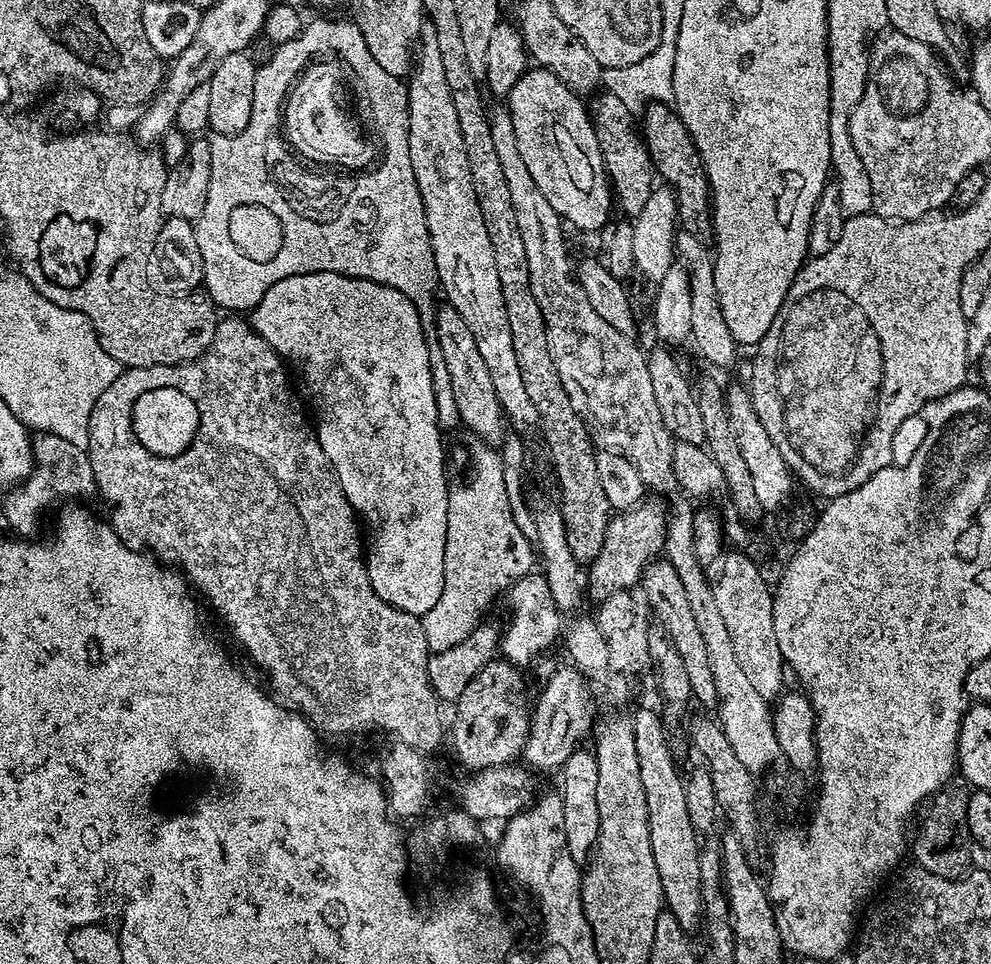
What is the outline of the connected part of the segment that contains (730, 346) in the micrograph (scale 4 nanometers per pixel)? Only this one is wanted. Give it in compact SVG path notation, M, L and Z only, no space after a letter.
M681 231L675 239L675 255L679 263L687 269L689 294L691 299L691 343L716 368L728 368L736 360L738 345L726 326L716 285L716 266L709 246L703 245L693 235Z

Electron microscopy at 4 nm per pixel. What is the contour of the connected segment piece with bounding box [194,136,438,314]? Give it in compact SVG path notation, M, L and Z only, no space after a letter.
M380 136L380 142L384 154L380 154L380 158L370 165L376 176L369 171L372 180L376 180L376 184L372 184L372 220L338 220L333 215L332 206L321 208L320 216L324 220L303 216L294 205L288 204L288 179L294 168L285 157L284 161L280 156L265 155L260 164L256 164L256 156L240 156L240 164L212 163L205 209L194 225L204 267L203 287L213 304L244 314L262 302L262 294L266 294L274 282L282 282L282 278L311 272L337 272L385 284L406 294L406 298L415 304L417 312L427 313L427 308L433 307L432 295L435 292L437 295L438 281L418 182L410 166L410 150L404 152L404 156L396 156L396 164L388 164L388 160L392 160L392 156L388 156L388 140Z

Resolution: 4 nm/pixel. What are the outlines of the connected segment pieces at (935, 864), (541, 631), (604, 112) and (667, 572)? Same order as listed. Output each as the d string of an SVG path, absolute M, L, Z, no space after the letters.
M945 786L931 797L927 805L928 813L925 814L924 821L921 822L920 829L916 832L916 837L913 840L911 837L910 856L912 852L913 858L916 859L913 861L938 878L959 880L973 867L971 864L974 845L964 827L969 793L952 787Z
M536 570L517 580L508 589L506 599L508 599L508 625L503 625L499 651L509 664L531 665L539 661L547 653L544 651L555 642L556 635L560 632L562 615L554 604L554 598L551 597L547 578Z
M599 93L590 102L590 115L598 139L599 149L602 150L605 171L608 174L617 205L635 218L644 209L651 192L656 187L656 173L646 143L640 135L637 123L634 124L634 114L627 105L614 94Z
M664 558L651 561L644 566L640 577L646 602L655 618L660 624L663 635L668 637L673 646L679 650L679 657L689 677L693 699L710 708L717 705L717 692L712 678L712 671L706 656L706 646L698 632L695 619L691 613L690 605L686 600L686 592L672 565Z

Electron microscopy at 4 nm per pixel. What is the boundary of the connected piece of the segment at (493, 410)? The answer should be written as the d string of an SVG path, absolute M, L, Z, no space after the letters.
M443 306L444 308L437 307L435 309L436 312L436 344L434 340L434 348L440 351L440 360L444 363L444 376L448 379L448 388L452 391L452 404L456 407L456 412L460 415L460 420L465 424L466 427L469 428L470 431L476 435L475 439L479 441L479 443L487 444L489 448L496 450L501 446L507 445L508 440L508 432L510 433L510 425L508 422L508 417L504 415L504 411L502 410L502 406L498 402L498 394L494 390L494 382L490 382L490 370L486 370L486 362L482 362L482 354L478 354L478 346L474 346L474 334L470 334L470 326L466 326L466 322L462 322L462 314L458 314L453 310L450 306Z

